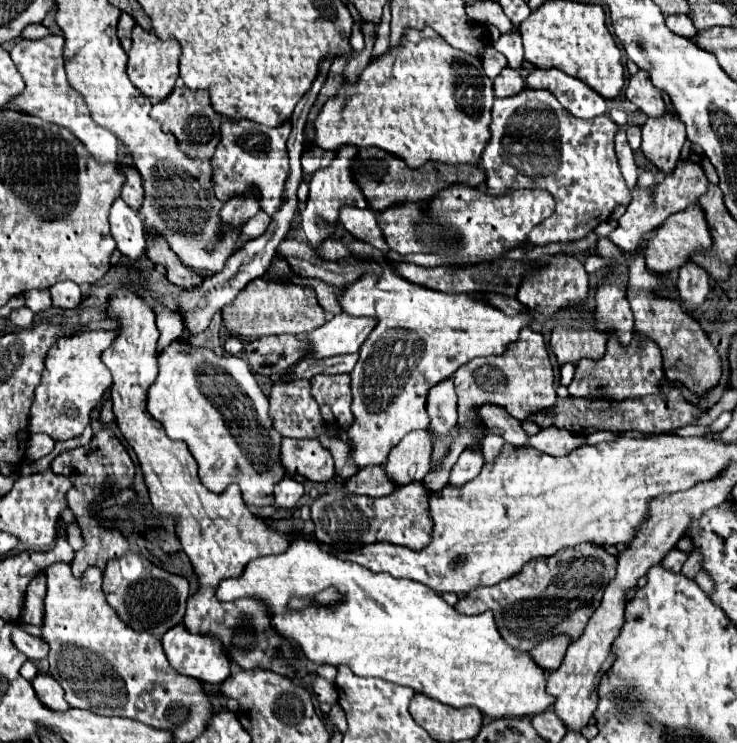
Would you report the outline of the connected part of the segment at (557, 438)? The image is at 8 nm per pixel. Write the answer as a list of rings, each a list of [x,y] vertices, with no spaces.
[[[546,427],[528,439],[528,447],[536,447],[550,455],[566,455],[580,445],[584,445],[582,437],[566,435],[566,431],[558,431],[554,427]]]

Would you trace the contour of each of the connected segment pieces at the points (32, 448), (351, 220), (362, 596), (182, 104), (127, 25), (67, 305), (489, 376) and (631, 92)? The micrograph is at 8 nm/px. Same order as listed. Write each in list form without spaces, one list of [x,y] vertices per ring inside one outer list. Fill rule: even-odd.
[[[32,435],[28,441],[28,459],[36,461],[46,457],[54,449],[54,439],[48,435]]]
[[[344,205],[344,207],[340,207],[338,217],[340,217],[340,225],[344,225],[356,239],[370,243],[374,249],[380,249],[384,253],[388,251],[386,241],[382,239],[382,233],[378,231],[376,215],[370,207],[358,209],[358,207]]]
[[[294,533],[294,535],[292,535],[292,539],[290,539],[290,543],[288,543],[288,549],[286,549],[286,551],[284,551],[284,553],[280,553],[280,555],[266,555],[266,557],[258,557],[258,559],[256,559],[256,561],[252,561],[252,563],[248,563],[248,565],[246,565],[246,569],[244,569],[244,573],[242,573],[242,575],[240,575],[240,577],[236,577],[236,579],[222,579],[222,581],[220,581],[220,585],[218,585],[218,587],[216,587],[216,597],[218,597],[218,599],[220,599],[220,601],[236,601],[236,599],[242,599],[242,597],[254,597],[254,599],[258,599],[258,601],[262,601],[262,603],[264,603],[264,607],[266,607],[266,609],[268,609],[268,611],[270,611],[270,621],[272,621],[272,629],[274,629],[274,631],[276,631],[276,633],[278,633],[278,635],[282,635],[282,637],[284,637],[284,639],[288,639],[288,641],[290,641],[290,643],[294,643],[294,645],[296,645],[296,647],[300,647],[300,651],[302,651],[302,653],[304,653],[304,655],[306,655],[306,657],[308,657],[308,659],[310,659],[310,661],[312,661],[312,663],[320,663],[320,665],[334,665],[334,667],[340,667],[340,665],[346,665],[346,667],[350,667],[350,669],[352,669],[352,673],[354,673],[354,675],[360,675],[360,677],[378,677],[378,679],[384,679],[384,681],[390,681],[390,683],[396,683],[396,685],[406,685],[406,687],[412,687],[412,689],[414,689],[414,691],[416,691],[416,693],[424,693],[424,695],[428,695],[428,697],[432,697],[432,699],[438,699],[438,701],[440,701],[440,703],[444,703],[444,705],[450,705],[450,707],[468,707],[468,705],[472,705],[472,707],[478,707],[478,709],[480,709],[480,711],[482,711],[482,713],[484,713],[484,715],[488,715],[488,717],[492,717],[492,719],[498,719],[498,717],[534,717],[534,715],[538,715],[538,713],[542,713],[542,711],[546,711],[546,709],[548,709],[548,707],[550,707],[550,705],[552,705],[552,703],[554,703],[554,697],[550,697],[550,695],[548,695],[548,693],[546,693],[546,677],[544,677],[544,671],[542,671],[542,669],[540,669],[540,667],[538,667],[538,665],[536,665],[536,663],[534,663],[534,661],[532,661],[532,657],[530,657],[530,655],[528,655],[528,653],[520,653],[520,651],[514,651],[514,649],[512,649],[512,647],[510,647],[510,645],[508,645],[508,643],[504,643],[504,639],[500,639],[500,635],[498,635],[498,629],[496,629],[496,627],[494,627],[494,615],[490,615],[490,611],[486,611],[486,613],[480,613],[480,615],[470,615],[470,617],[466,617],[466,615],[462,615],[462,613],[458,613],[458,611],[456,611],[456,609],[454,609],[454,607],[452,607],[452,605],[448,605],[448,603],[446,603],[446,601],[444,601],[444,599],[442,599],[442,597],[440,597],[440,595],[438,595],[438,593],[434,593],[434,591],[432,591],[432,589],[430,589],[430,587],[426,587],[426,585],[422,585],[422,583],[416,583],[416,581],[410,581],[410,579],[394,579],[394,577],[392,577],[392,575],[388,575],[388,573],[372,573],[372,571],[370,571],[370,569],[366,569],[366,567],[362,567],[362,565],[356,565],[356,563],[352,563],[352,561],[344,561],[344,559],[340,559],[340,557],[338,557],[338,555],[336,555],[336,553],[332,553],[332,551],[330,551],[330,547],[328,547],[328,545],[324,545],[324,543],[320,543],[320,541],[316,541],[316,539],[314,539],[314,537],[304,537],[304,535],[302,535],[302,533]],[[326,589],[336,589],[336,591],[338,591],[338,595],[340,595],[340,601],[334,601],[334,603],[332,603],[332,605],[318,605],[318,603],[314,603],[314,601],[312,601],[312,599],[314,599],[314,597],[316,597],[316,595],[318,595],[318,593],[322,593],[322,591],[326,591]],[[292,597],[300,597],[300,599],[308,599],[308,601],[312,601],[312,603],[310,603],[310,605],[308,605],[308,607],[306,607],[306,609],[298,609],[298,611],[296,611],[296,609],[290,609],[290,599],[292,599]]]
[[[178,85],[172,89],[172,97],[158,101],[152,109],[154,109],[154,119],[162,123],[164,131],[170,131],[176,135],[182,151],[186,151],[190,157],[210,159],[214,155],[214,149],[220,139],[222,115],[216,115],[206,91],[190,91],[184,85]]]
[[[122,13],[120,21],[118,21],[118,39],[124,49],[130,49],[130,45],[132,45],[132,37],[130,37],[132,27],[134,27],[134,19],[128,13]]]
[[[62,281],[50,287],[52,305],[60,309],[74,309],[80,303],[80,287],[74,281]]]
[[[524,327],[520,331],[518,341],[510,343],[502,355],[488,355],[488,357],[476,357],[464,365],[458,367],[454,373],[454,385],[458,395],[458,423],[462,427],[470,427],[472,419],[478,417],[476,409],[482,403],[494,403],[502,405],[514,415],[518,421],[524,421],[534,411],[552,407],[556,403],[556,391],[554,391],[554,371],[550,363],[550,355],[544,345],[544,337]]]
[[[640,69],[636,75],[630,75],[624,95],[648,117],[656,117],[664,113],[664,101],[662,101],[662,93],[652,85],[650,75],[646,73],[648,71]]]

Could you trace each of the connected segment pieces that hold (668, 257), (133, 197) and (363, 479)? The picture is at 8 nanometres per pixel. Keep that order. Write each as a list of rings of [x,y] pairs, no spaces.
[[[690,205],[686,211],[670,215],[656,231],[656,235],[650,239],[646,247],[646,265],[650,265],[650,271],[658,273],[670,273],[680,269],[694,251],[712,251],[712,235],[710,227],[706,223],[706,215],[700,205]]]
[[[120,165],[120,171],[124,173],[124,185],[122,185],[122,195],[120,197],[126,203],[130,203],[130,207],[138,209],[142,205],[142,197],[144,197],[140,175],[134,167],[126,167],[126,165]]]
[[[364,467],[364,469],[358,469],[356,475],[346,479],[342,483],[342,489],[356,495],[384,497],[392,493],[394,483],[386,477],[384,467]]]

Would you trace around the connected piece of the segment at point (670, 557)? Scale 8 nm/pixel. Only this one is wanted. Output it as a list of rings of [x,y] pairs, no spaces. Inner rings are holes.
[[[672,549],[666,557],[664,557],[664,561],[662,561],[662,565],[666,567],[666,569],[670,569],[670,571],[680,571],[682,569],[682,565],[684,565],[684,561],[688,559],[688,553],[684,553],[684,551],[680,551],[680,549]]]

